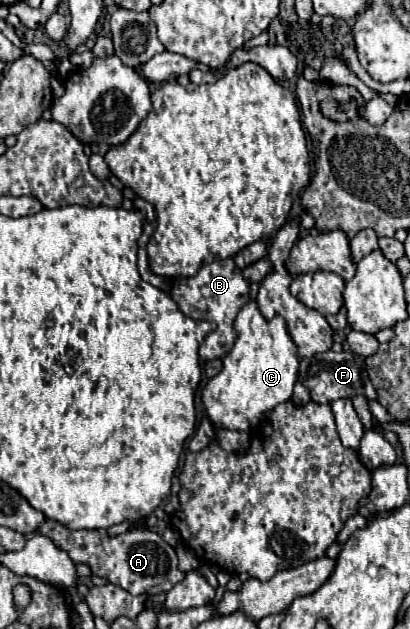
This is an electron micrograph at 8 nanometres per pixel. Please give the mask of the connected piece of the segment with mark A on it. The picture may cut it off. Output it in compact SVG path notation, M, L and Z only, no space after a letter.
M44 521L44 525L36 531L48 535L60 549L68 551L74 563L90 565L92 573L98 577L106 577L110 583L120 585L132 595L158 595L170 591L176 583L180 583L186 573L178 569L178 557L174 549L158 535L146 529L128 531L124 535L108 537L106 531L88 531L88 529L68 529L56 521Z

